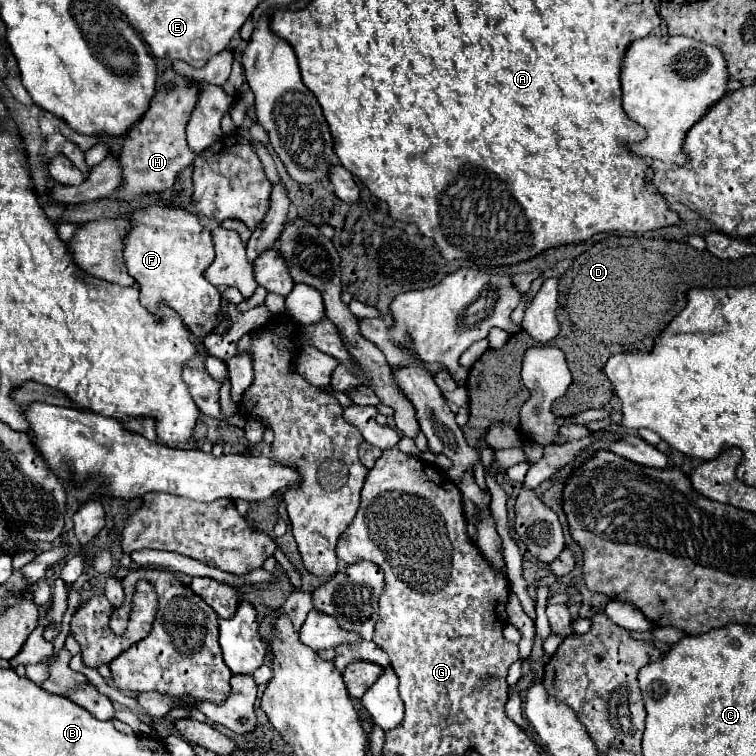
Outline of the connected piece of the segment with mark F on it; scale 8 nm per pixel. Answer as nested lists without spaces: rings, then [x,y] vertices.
[[[157,196],[151,198],[151,206],[147,210],[139,210],[131,216],[131,226],[133,228],[127,234],[127,244],[125,244],[125,264],[129,274],[139,284],[141,304],[147,306],[155,316],[159,316],[159,306],[163,304],[179,314],[187,330],[191,330],[197,340],[209,336],[219,326],[219,308],[221,308],[221,290],[203,278],[203,272],[213,262],[213,252],[215,252],[211,232],[205,226],[201,226],[197,214],[181,208],[165,206]]]

